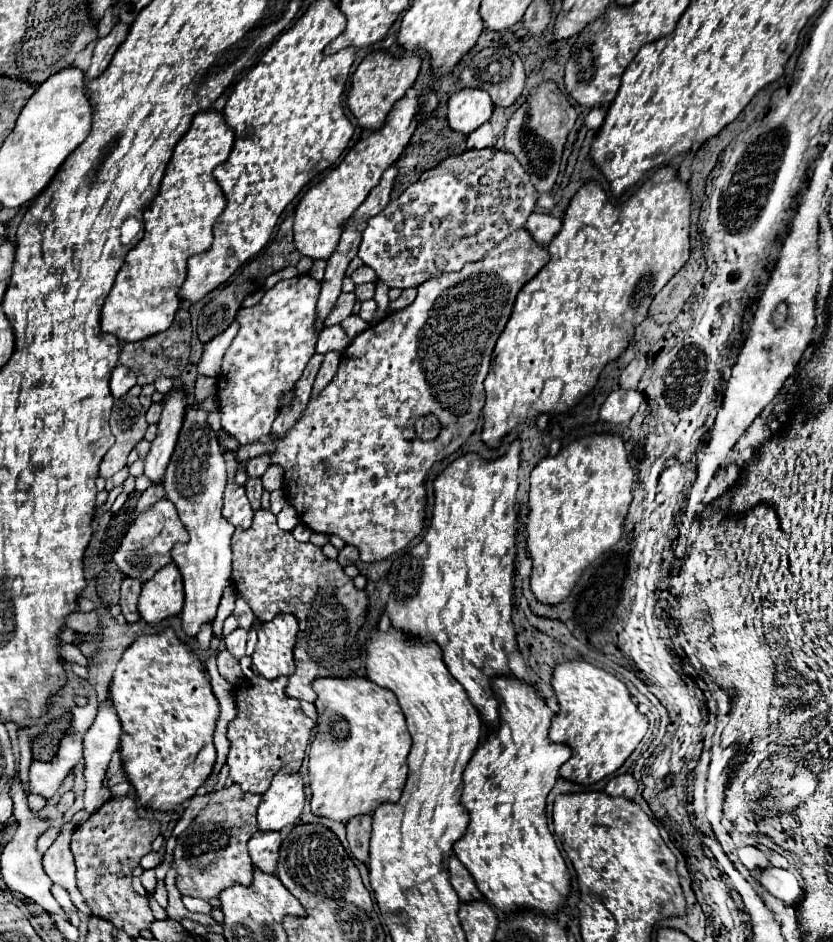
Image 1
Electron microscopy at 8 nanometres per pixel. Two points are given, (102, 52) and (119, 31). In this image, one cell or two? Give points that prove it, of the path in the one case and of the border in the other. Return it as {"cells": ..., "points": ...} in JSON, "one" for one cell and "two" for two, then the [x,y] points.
{"cells":"one","points":[[109,41]]}

